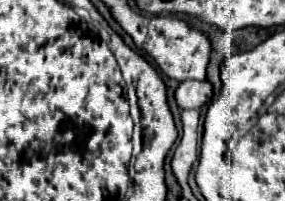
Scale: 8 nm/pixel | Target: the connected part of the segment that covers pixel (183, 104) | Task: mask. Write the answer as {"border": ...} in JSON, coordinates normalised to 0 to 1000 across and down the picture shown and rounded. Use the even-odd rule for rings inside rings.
{"border":[[[639,403],[618,443],[618,512],[632,542],[702,542],[744,493],[737,403]]]}

